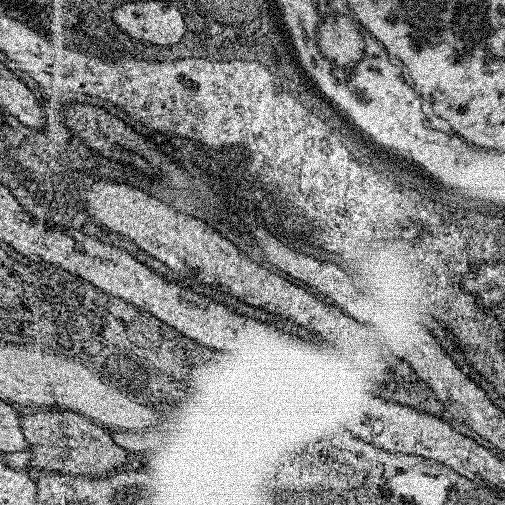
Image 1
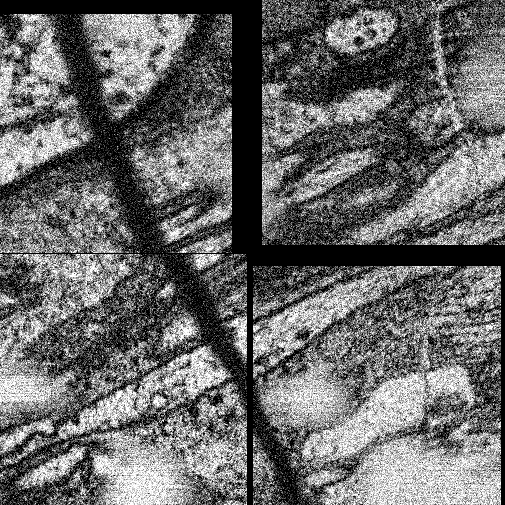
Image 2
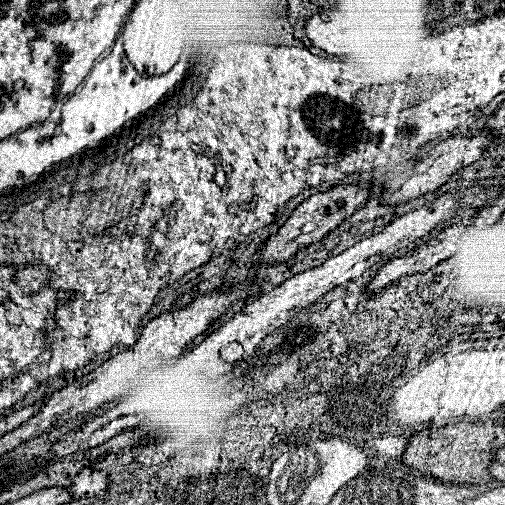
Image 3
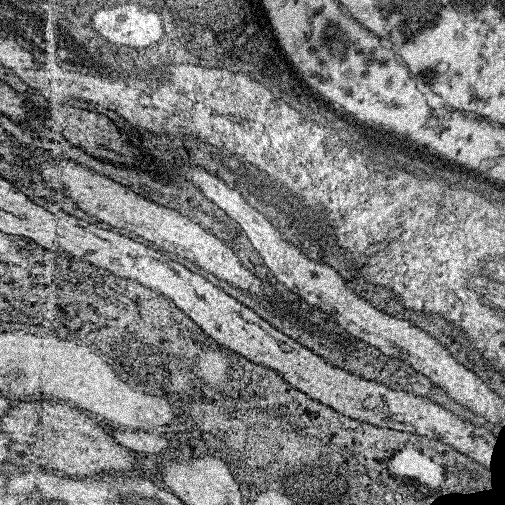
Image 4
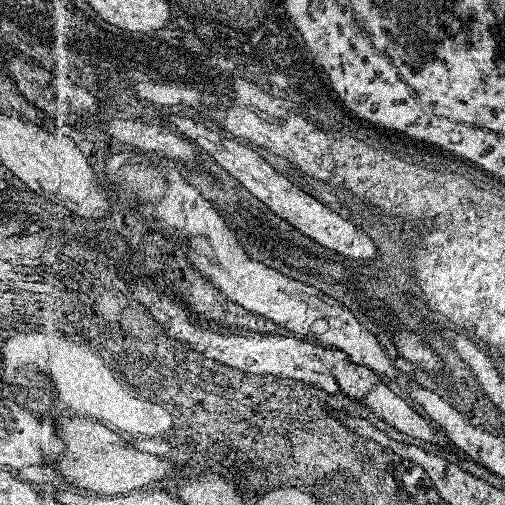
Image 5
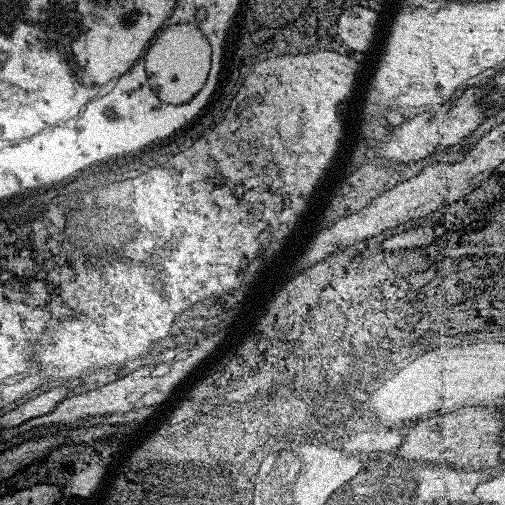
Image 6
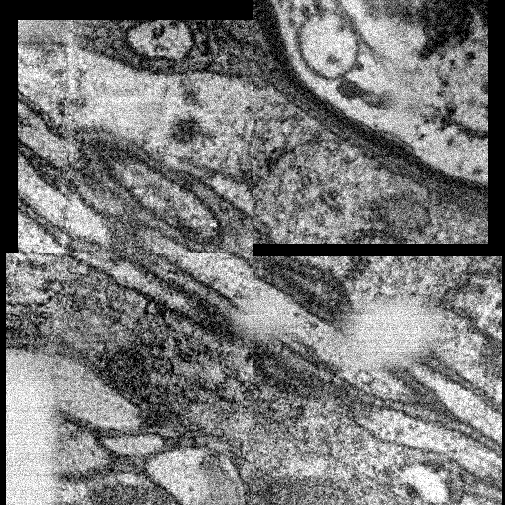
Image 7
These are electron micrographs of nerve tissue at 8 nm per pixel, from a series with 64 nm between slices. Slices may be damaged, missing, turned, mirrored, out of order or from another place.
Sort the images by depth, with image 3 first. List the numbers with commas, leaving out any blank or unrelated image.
3, 6, 7, 1, 4, 2, 5

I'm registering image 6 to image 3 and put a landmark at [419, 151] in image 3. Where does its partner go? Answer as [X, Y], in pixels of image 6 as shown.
[392, 127]

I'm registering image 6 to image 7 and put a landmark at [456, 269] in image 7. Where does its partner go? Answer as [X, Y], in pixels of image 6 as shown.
[50, 275]

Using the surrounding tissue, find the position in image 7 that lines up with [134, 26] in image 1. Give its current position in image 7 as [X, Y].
[139, 44]

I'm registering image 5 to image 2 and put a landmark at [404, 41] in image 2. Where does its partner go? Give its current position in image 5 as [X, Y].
[92, 21]

